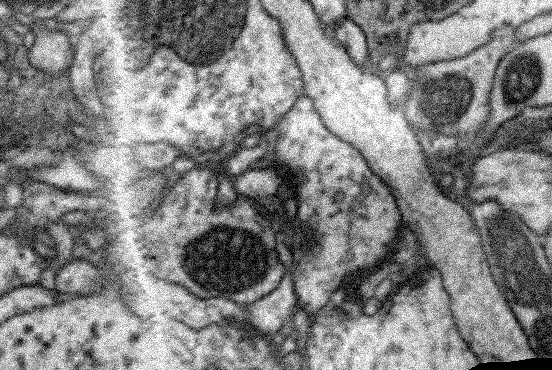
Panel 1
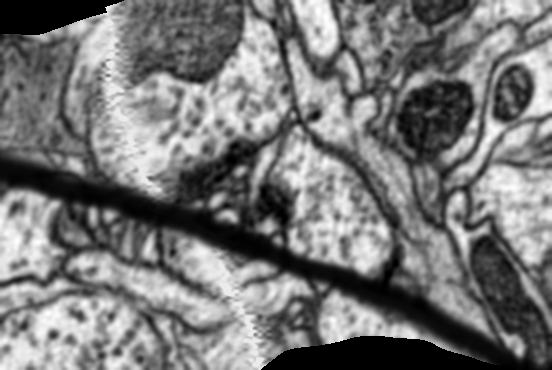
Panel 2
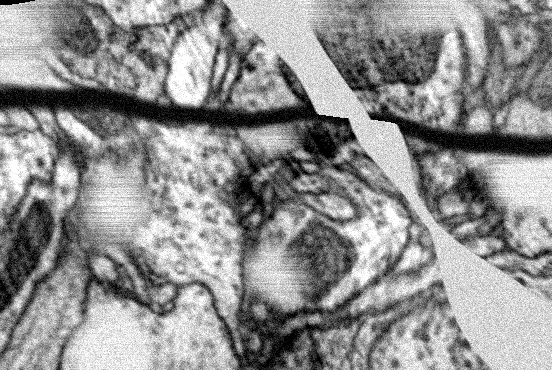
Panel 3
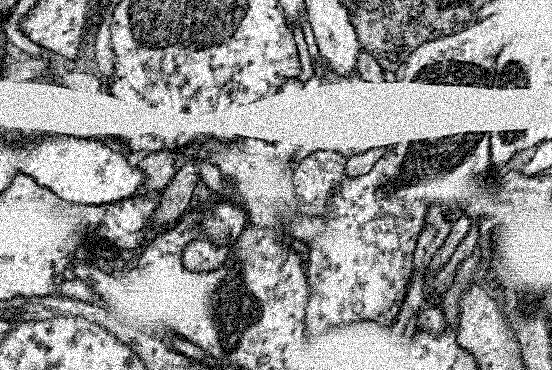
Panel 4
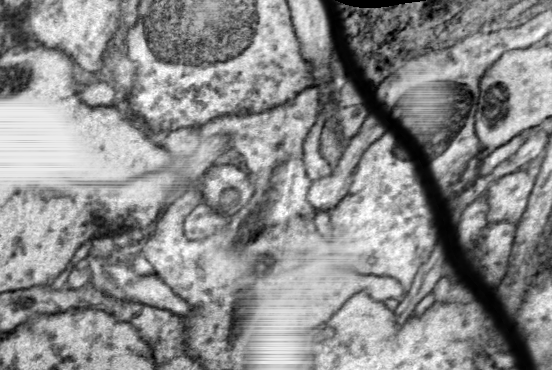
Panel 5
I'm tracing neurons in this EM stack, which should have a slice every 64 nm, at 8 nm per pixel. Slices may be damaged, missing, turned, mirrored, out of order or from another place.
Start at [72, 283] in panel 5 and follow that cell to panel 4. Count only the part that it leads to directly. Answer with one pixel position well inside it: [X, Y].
[77, 290]

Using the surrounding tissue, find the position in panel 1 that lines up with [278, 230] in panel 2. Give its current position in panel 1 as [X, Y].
[290, 201]

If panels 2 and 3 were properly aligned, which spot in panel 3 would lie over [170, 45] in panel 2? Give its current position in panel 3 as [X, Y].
[381, 59]

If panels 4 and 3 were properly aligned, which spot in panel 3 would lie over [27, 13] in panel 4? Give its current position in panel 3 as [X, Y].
[544, 19]

